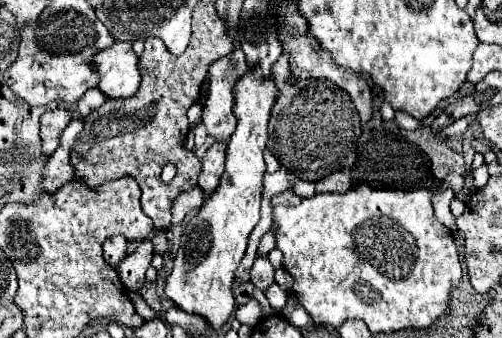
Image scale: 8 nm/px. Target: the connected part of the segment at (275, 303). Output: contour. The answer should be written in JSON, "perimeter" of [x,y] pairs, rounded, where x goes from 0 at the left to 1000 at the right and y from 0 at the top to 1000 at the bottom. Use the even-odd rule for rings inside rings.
{"perimeter":[[[542,837],[542,843],[526,861],[526,873],[530,873],[534,896],[538,896],[546,914],[554,914],[554,920],[566,914],[566,902],[570,902],[570,873],[574,873],[574,867],[570,867],[554,837]]]}

